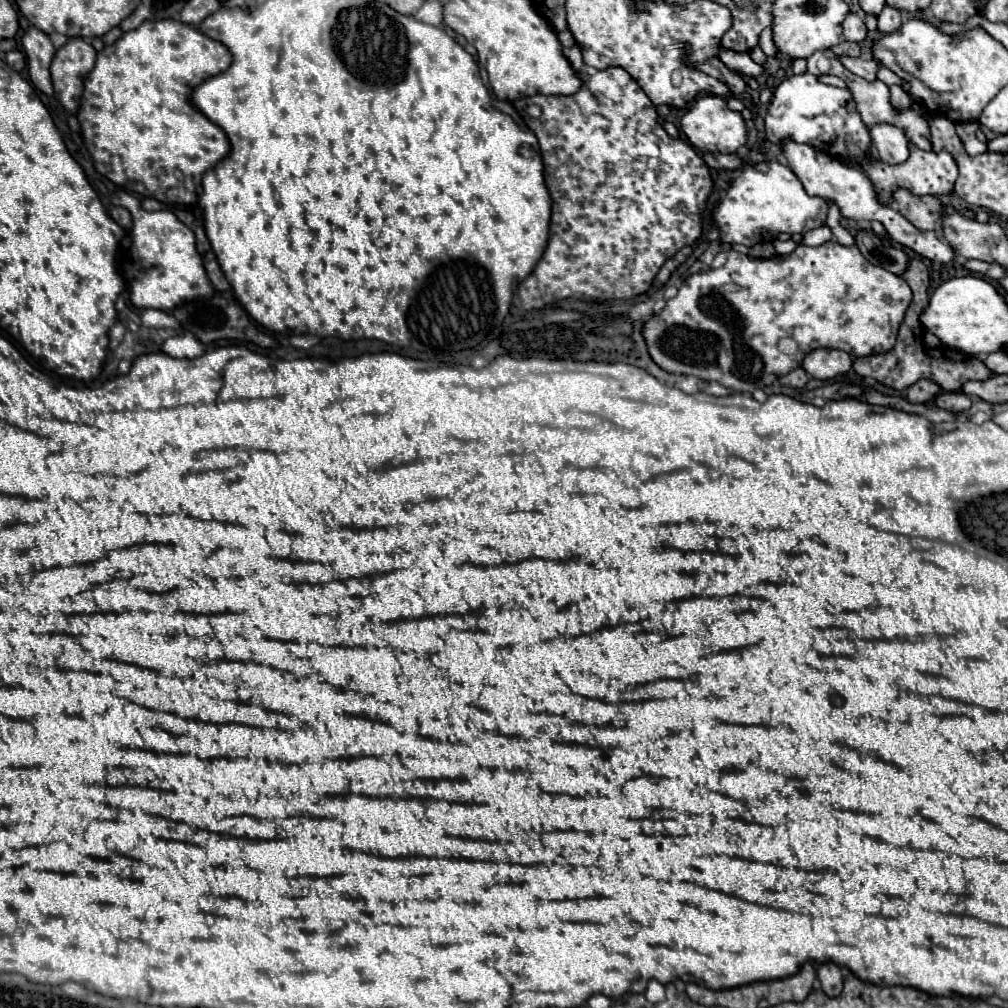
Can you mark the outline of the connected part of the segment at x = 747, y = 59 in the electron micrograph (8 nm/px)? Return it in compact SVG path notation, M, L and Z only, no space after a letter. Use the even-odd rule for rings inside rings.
M721 50L719 58L721 58L729 68L737 70L737 72L743 74L743 76L753 76L753 78L757 78L757 76L761 76L761 74L765 72L765 68L759 66L759 64L755 64L749 54L741 54L741 52L733 52L733 50Z

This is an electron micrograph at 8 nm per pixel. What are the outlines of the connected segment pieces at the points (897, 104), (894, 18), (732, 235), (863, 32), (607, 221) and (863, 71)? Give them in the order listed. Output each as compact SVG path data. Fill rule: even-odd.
M891 85L889 86L891 103L897 110L905 110L905 108L910 108L911 100L908 93L906 93L901 86Z
M885 4L885 8L883 8L881 14L877 16L877 20L879 20L879 30L881 30L883 34L895 32L895 30L901 26L901 14L903 14L901 10Z
M779 160L759 162L745 168L727 190L725 198L713 210L721 228L721 242L755 246L759 242L773 242L781 232L805 234L825 224L827 202L819 196L809 196L791 168Z
M849 12L847 18L843 20L843 38L849 42L861 42L865 40L865 36L867 36L867 28L863 20L857 14Z
M613 66L613 68L601 70L593 76L579 72L579 76L583 80L583 86L573 96L543 96L543 94L537 94L533 98L523 98L523 100L513 102L515 110L519 112L519 116L527 124L527 128L533 130L533 134L539 140L539 150L541 150L541 156L543 156L545 184L547 184L547 190L549 190L549 196L551 196L551 202L553 202L551 224L549 224L549 240L547 240L547 246L543 250L543 256L535 264L533 272L519 284L515 298L513 298L513 304L523 308L523 310L545 310L547 306L551 306L551 304L555 304L557 300L563 300L563 298L605 302L605 300L625 300L625 298L639 296L639 294L649 290L649 286L653 284L653 278L657 276L657 272L659 272L659 268L663 266L665 260L673 258L673 254L677 254L677 250L681 250L683 246L695 244L703 236L703 216L707 212L707 202L709 202L709 196L713 192L713 180L711 180L709 168L705 166L703 158L699 158L699 154L695 152L695 148L687 140L671 138L663 130L663 126L657 122L655 106L645 96L645 92L639 88L639 84L623 68Z
M839 56L839 60L853 74L857 74L857 76L861 76L861 78L865 78L869 82L877 79L877 76L875 76L877 68L879 68L877 60L873 60L873 58L863 60L863 58L851 58L851 56Z

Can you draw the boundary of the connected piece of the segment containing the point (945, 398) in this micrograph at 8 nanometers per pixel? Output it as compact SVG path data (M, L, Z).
M941 392L937 396L937 408L943 408L943 410L949 410L949 412L957 414L957 412L969 410L971 408L971 400L963 392Z

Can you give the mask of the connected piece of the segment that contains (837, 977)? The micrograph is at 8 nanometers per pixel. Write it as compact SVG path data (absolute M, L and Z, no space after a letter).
M835 962L819 964L817 976L819 976L819 982L821 982L821 990L827 996L835 998L835 996L841 994L841 990L843 990L843 974L841 974L841 968Z

